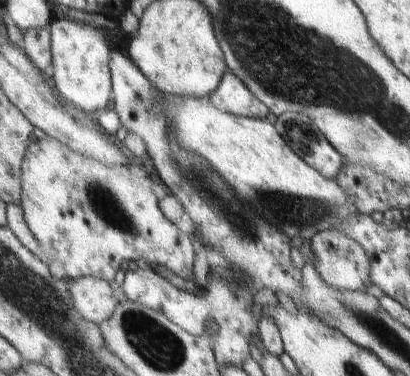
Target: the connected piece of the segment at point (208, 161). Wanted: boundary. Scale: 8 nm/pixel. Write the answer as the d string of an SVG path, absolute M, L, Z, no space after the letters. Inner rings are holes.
M113 49L112 80L112 106L119 114L122 126L143 139L145 154L150 157L160 179L185 206L199 245L206 250L216 251L254 286L269 288L273 293L281 291L292 299L298 311L311 312L312 309L300 294L304 277L302 269L293 267L291 238L299 236L311 240L319 232L335 230L341 221L363 213L358 205L350 200L339 181L326 178L297 155L279 133L275 123L267 121L266 118L244 118L227 113L208 98L165 94L145 77L130 56L125 57L123 53ZM183 148L191 151L195 159L199 159L193 161L193 173L185 173L189 169L183 167L181 159L174 159Z

